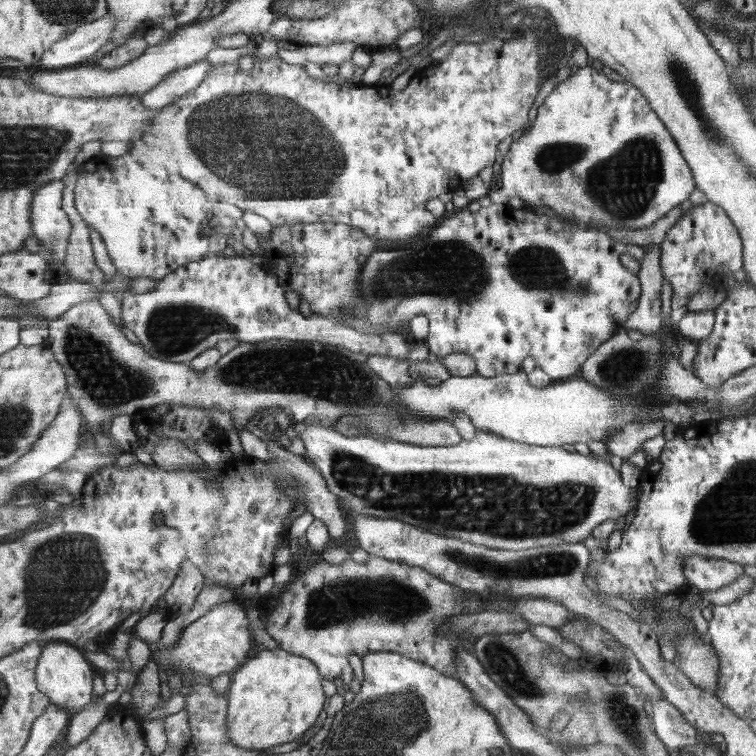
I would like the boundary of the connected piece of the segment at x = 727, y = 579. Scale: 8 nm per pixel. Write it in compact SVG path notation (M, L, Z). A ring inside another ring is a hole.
M688 556L683 567L689 586L700 591L714 591L731 584L743 574L741 565L722 559L703 559L701 556Z

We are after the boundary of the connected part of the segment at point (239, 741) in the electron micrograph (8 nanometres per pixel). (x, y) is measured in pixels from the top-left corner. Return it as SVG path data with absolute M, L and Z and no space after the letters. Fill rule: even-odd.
M281 648L257 649L249 660L231 675L227 689L229 701L228 737L235 746L247 750L273 748L277 744L287 744L301 739L303 734L317 722L328 701L323 692L323 675L317 665L307 657L297 656Z

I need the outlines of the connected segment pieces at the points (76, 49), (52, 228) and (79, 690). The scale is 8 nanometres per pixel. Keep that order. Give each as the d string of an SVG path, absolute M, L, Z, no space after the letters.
M108 13L104 18L97 20L95 23L83 25L67 38L56 42L52 49L44 54L37 66L40 70L52 71L55 69L68 69L76 64L80 65L95 56L112 38L113 33L115 33L115 18Z
M64 179L48 182L36 190L32 202L32 225L34 236L39 244L52 252L52 259L49 260L50 267L56 272L57 282L63 283L70 280L70 274L66 267L66 256L70 245L71 233L73 233L72 219L69 218L64 209Z
M45 643L36 669L36 681L41 692L57 706L65 708L70 716L77 714L95 702L93 676L95 667L83 656L83 650L65 643Z

